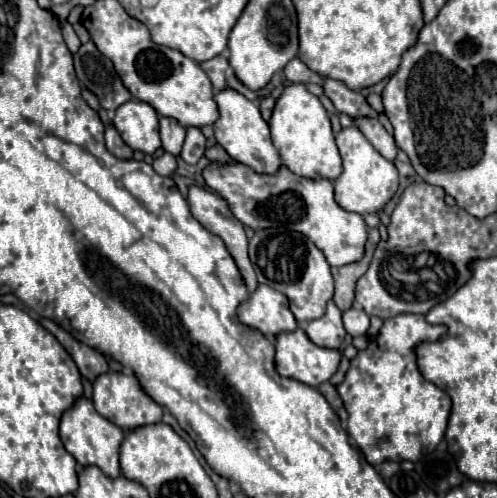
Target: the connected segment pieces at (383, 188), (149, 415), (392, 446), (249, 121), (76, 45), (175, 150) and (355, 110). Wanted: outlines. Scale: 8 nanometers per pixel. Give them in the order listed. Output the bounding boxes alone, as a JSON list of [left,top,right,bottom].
[[334,126,398,214],[94,372,162,430],[336,314,450,466],[212,86,282,174],[61,21,81,54],[160,118,186,156],[324,78,376,118]]

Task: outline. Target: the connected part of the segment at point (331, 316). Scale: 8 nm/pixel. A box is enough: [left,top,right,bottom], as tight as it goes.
[304,302,346,348]

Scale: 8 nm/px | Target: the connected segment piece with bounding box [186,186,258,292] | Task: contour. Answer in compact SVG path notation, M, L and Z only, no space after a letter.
M190 186L186 200L190 204L192 216L206 230L210 230L212 234L216 234L224 240L228 252L232 254L232 258L234 258L234 262L236 262L236 266L246 282L246 288L250 292L254 292L258 282L256 282L256 274L252 270L252 264L248 260L248 238L246 238L242 222L238 222L230 214L228 204L210 190Z

